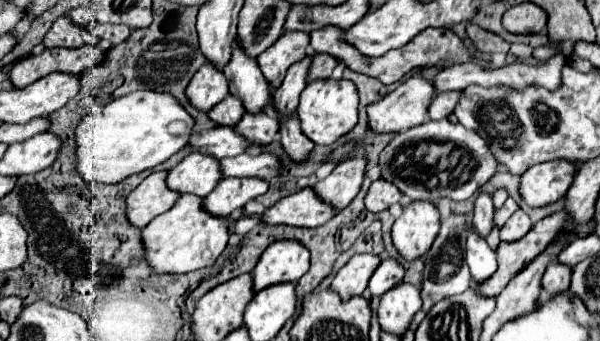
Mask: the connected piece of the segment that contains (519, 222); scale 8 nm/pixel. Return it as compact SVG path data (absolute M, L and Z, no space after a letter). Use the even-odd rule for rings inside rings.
M518 209L518 211L506 221L506 225L500 229L500 239L506 241L506 243L514 243L514 241L522 239L530 229L532 229L530 217L528 217L522 209Z

